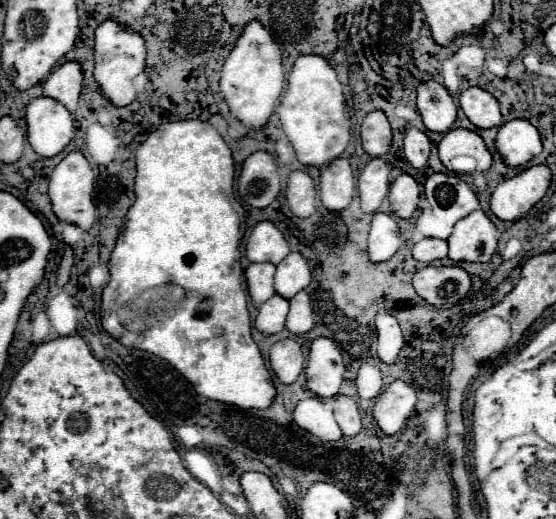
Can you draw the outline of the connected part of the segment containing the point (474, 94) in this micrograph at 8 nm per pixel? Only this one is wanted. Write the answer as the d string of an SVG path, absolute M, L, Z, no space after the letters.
M469 87L459 95L459 105L467 119L479 127L489 129L501 125L501 109L499 101L481 87Z

